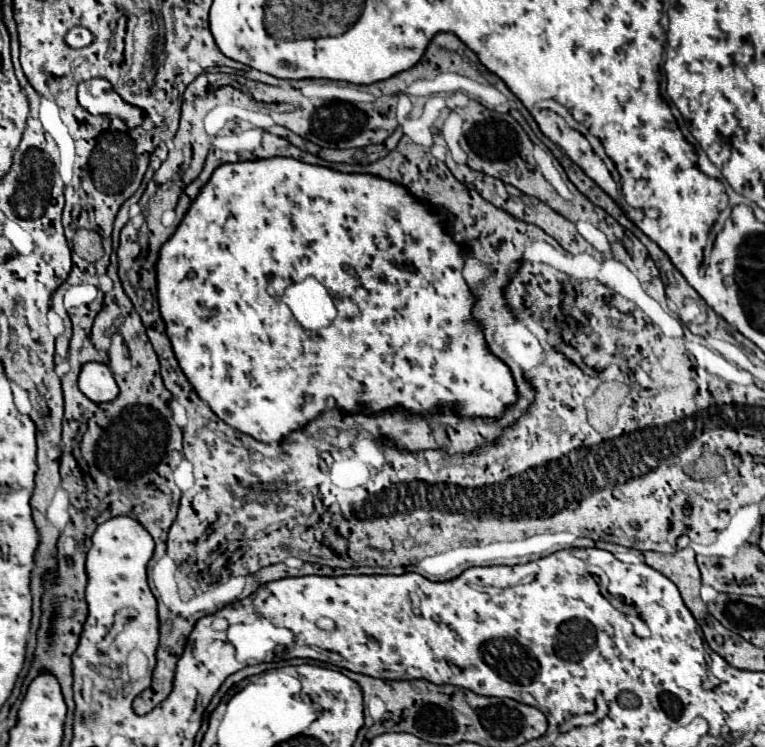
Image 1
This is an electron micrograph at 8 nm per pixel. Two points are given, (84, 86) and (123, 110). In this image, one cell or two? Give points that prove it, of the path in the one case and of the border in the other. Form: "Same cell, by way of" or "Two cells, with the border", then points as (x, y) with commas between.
Same cell, by way of (90, 102)

